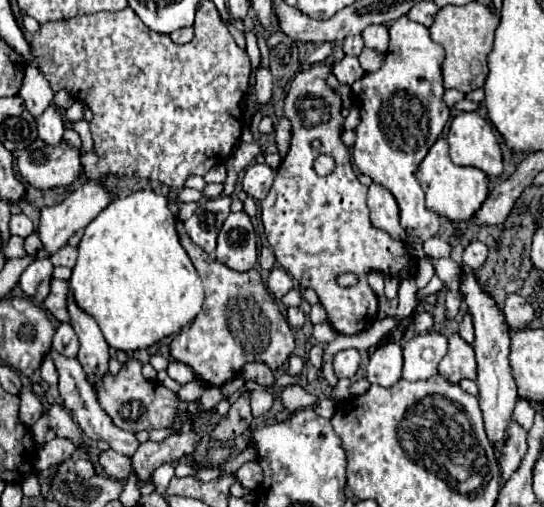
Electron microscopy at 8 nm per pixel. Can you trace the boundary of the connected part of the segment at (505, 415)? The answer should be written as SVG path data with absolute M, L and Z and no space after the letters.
M467 272L461 280L461 292L465 296L465 302L469 306L469 312L473 316L475 326L475 358L477 358L477 386L479 386L479 406L483 410L485 418L485 430L491 440L491 444L497 448L507 438L507 424L511 420L515 402L517 402L517 386L511 374L509 366L509 330L505 326L503 314L497 310L495 302L479 288L477 278L473 272Z

